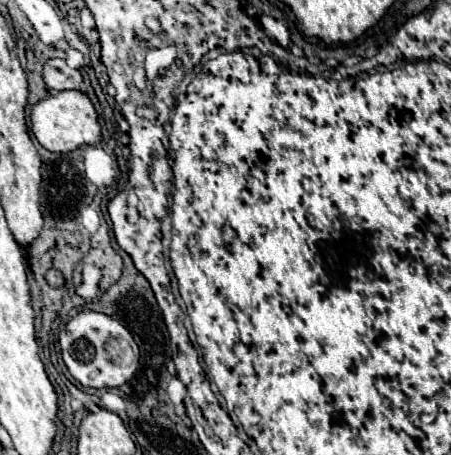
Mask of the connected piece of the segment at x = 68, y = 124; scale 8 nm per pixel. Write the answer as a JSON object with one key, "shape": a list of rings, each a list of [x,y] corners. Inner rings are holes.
{"shape":[[[77,90],[51,92],[51,96],[47,96],[45,100],[37,102],[33,106],[31,122],[33,122],[35,138],[49,152],[69,154],[83,144],[101,142],[101,126],[99,126],[99,120],[97,120],[97,112],[95,112],[91,100],[83,92],[77,92]]]}

